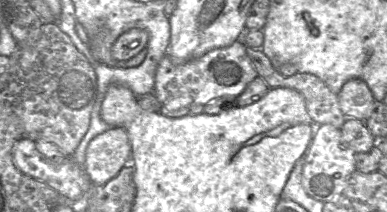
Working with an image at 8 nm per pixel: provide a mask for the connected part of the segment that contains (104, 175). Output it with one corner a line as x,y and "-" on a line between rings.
113,127
90,141
84,169
94,185
104,185
118,175
128,160
132,160
131,156
126,130

